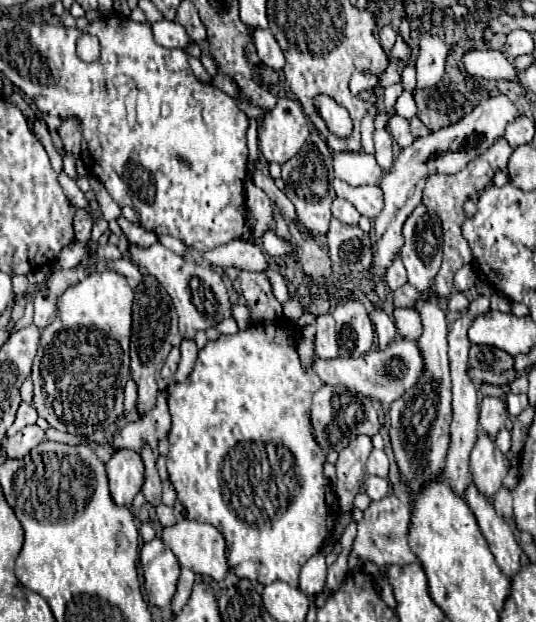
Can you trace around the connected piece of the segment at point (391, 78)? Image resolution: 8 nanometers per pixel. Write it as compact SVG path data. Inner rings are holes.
M390 55L387 71L379 76L377 85L372 89L362 91L361 94L359 94L359 98L367 98L367 96L371 96L372 93L376 93L381 88L384 89L387 86L400 82L402 70L403 69L398 61Z

